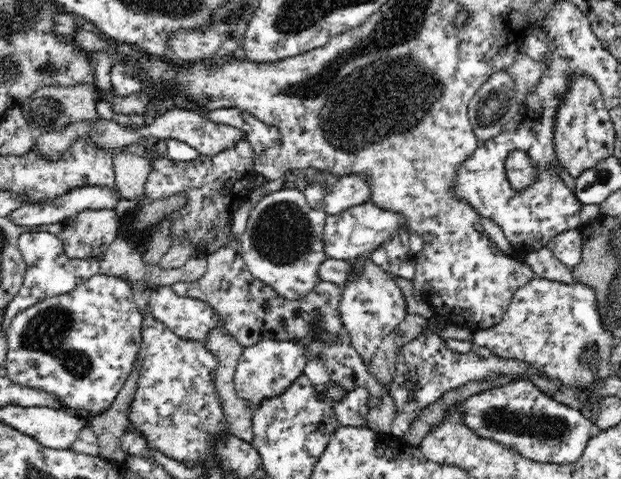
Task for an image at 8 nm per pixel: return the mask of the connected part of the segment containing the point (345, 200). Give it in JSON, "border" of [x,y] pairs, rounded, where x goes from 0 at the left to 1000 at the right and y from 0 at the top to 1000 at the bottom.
{"border":[[[583,363],[549,367],[541,384],[530,390],[517,436],[528,451],[546,447],[549,438],[593,422],[596,401],[593,376]]]}

